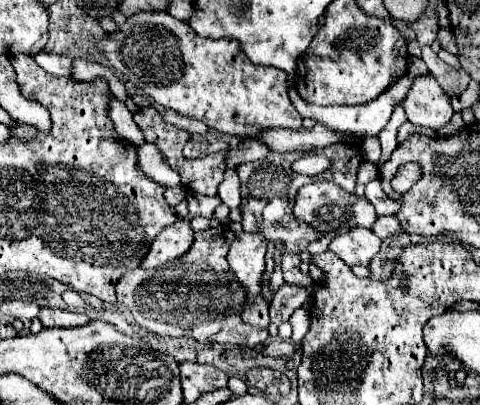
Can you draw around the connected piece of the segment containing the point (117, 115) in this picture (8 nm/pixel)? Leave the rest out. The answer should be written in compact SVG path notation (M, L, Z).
M108 92L108 100L110 100L110 104L108 104L108 116L110 116L112 122L114 122L116 132L118 132L124 140L132 142L134 146L144 144L142 130L138 130L138 126L134 124L132 112L126 108L126 104L120 102L120 100L118 100L114 94L110 94L110 92Z

